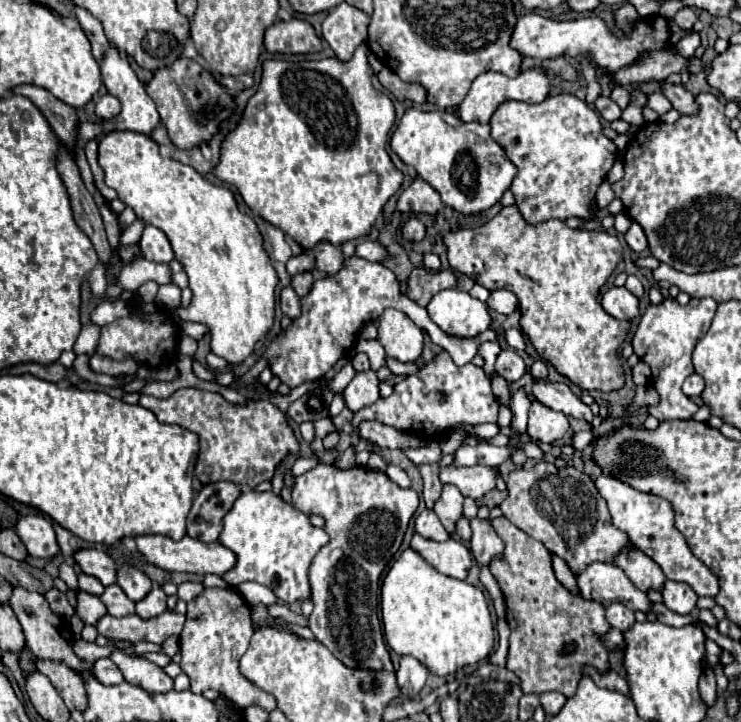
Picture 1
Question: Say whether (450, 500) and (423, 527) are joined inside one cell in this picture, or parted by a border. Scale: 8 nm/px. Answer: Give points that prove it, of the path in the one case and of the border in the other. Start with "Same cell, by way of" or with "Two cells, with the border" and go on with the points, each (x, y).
Two cells, with the border (432, 510), (435, 512), (435, 515), (439, 517), (439, 521), (441, 521), (443, 527), (445, 527), (447, 533), (449, 533), (450, 536)

